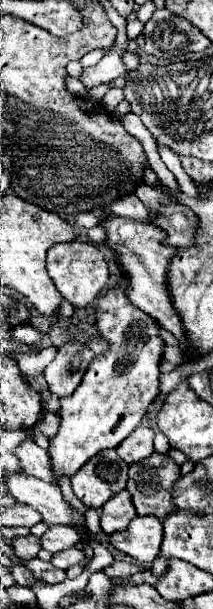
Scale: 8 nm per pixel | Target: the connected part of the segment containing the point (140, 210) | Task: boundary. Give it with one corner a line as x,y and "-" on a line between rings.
130,194
130,196
120,198
118,202
114,202
114,204
110,206
110,210
112,210
116,216
122,216
122,218
130,218
130,220
136,220
136,222
154,224
152,218
150,218
150,210
136,198
136,194

